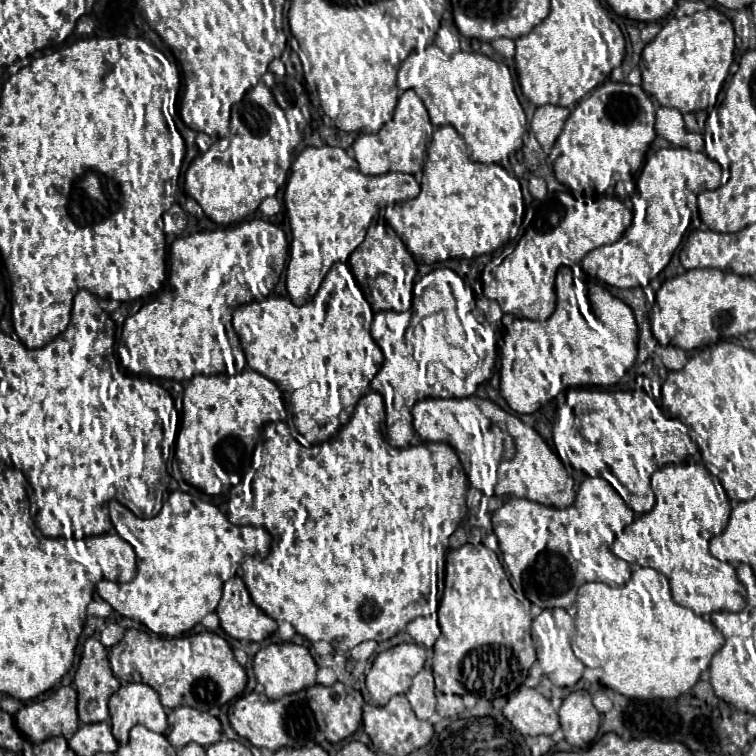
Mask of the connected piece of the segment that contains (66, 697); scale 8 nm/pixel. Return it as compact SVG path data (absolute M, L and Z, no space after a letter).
M72 686L58 688L50 698L30 702L14 714L18 730L34 744L54 736L68 736L78 730L76 690Z

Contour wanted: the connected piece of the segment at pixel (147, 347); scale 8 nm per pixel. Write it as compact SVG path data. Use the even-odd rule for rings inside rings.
M260 218L176 238L169 249L168 284L162 296L142 306L123 324L116 348L120 365L135 375L178 382L190 380L196 374L233 376L241 372L246 367L246 358L232 326L232 314L240 304L264 300L272 292L286 267L288 246L284 232Z

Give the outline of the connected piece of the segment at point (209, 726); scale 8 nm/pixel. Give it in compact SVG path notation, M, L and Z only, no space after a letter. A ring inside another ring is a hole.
M180 706L168 716L166 738L174 748L182 748L190 742L210 746L222 736L222 726L216 716L200 712L190 706Z

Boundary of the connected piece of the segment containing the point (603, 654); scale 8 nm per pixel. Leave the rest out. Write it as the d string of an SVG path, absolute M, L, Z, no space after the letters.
M634 566L632 578L616 588L604 582L582 584L578 588L576 610L576 634L572 636L574 654L588 668L602 668L602 684L626 698L678 698L698 682L700 674L708 670L712 656L724 644L724 636L712 622L672 600L668 580L654 568Z

